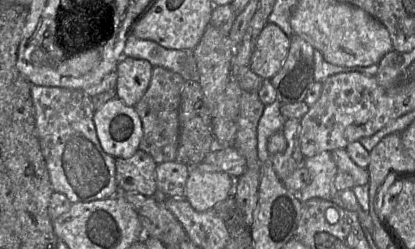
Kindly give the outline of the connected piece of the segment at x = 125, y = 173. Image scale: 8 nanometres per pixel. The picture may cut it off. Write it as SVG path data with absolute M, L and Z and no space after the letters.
M141 149L129 158L117 158L115 171L119 191L138 192L148 197L162 197L156 185L156 166L154 159Z

